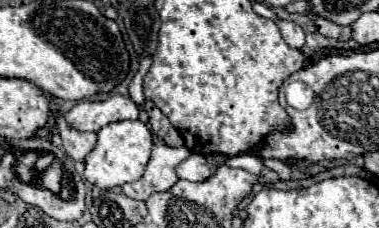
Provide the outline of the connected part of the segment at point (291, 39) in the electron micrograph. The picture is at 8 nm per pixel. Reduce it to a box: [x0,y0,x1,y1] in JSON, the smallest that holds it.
[278,20,306,50]

